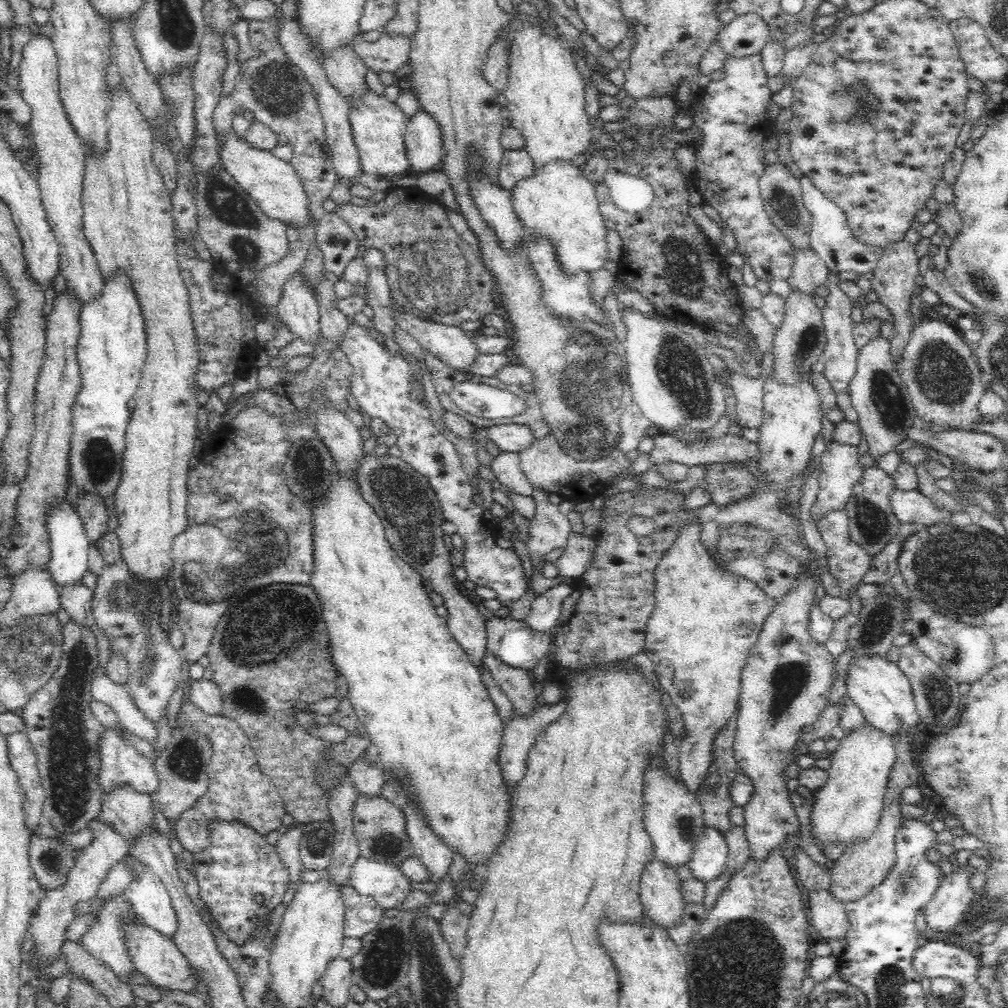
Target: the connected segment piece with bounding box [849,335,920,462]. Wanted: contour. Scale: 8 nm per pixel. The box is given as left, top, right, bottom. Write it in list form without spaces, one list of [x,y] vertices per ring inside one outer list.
[[[881,335],[880,338],[868,342],[859,350],[857,371],[849,384],[849,396],[858,415],[860,434],[866,439],[867,452],[874,462],[878,462],[880,456],[894,451],[895,446],[908,439],[910,430],[920,422],[908,389],[892,362],[889,349],[888,340]]]

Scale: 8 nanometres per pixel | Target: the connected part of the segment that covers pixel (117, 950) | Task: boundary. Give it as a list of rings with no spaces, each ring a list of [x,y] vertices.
[[[118,896],[118,898],[114,898],[114,900],[108,900],[108,902],[102,906],[98,918],[94,920],[96,924],[90,928],[90,932],[88,932],[82,940],[79,940],[81,946],[84,947],[94,959],[101,960],[101,962],[104,963],[109,970],[112,970],[113,974],[124,983],[130,979],[130,974],[135,972],[135,965],[132,964],[131,956],[128,955],[126,947],[126,927],[134,922],[135,915],[126,897]]]

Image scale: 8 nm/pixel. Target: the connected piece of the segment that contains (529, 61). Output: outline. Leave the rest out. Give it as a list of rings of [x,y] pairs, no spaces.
[[[514,24],[512,38],[512,52],[509,52],[509,78],[505,95],[509,110],[509,120],[524,137],[524,150],[531,156],[533,172],[538,172],[545,164],[553,160],[563,160],[571,163],[575,156],[584,154],[593,142],[590,138],[591,126],[588,115],[584,111],[584,81],[577,72],[576,64],[570,52],[560,46],[558,40],[542,34],[538,26],[532,24]]]

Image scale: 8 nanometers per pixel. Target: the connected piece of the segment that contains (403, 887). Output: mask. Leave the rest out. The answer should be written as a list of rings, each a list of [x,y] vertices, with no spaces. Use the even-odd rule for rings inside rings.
[[[362,856],[351,868],[351,884],[360,895],[371,897],[384,909],[398,907],[411,893],[411,881],[397,865]]]

